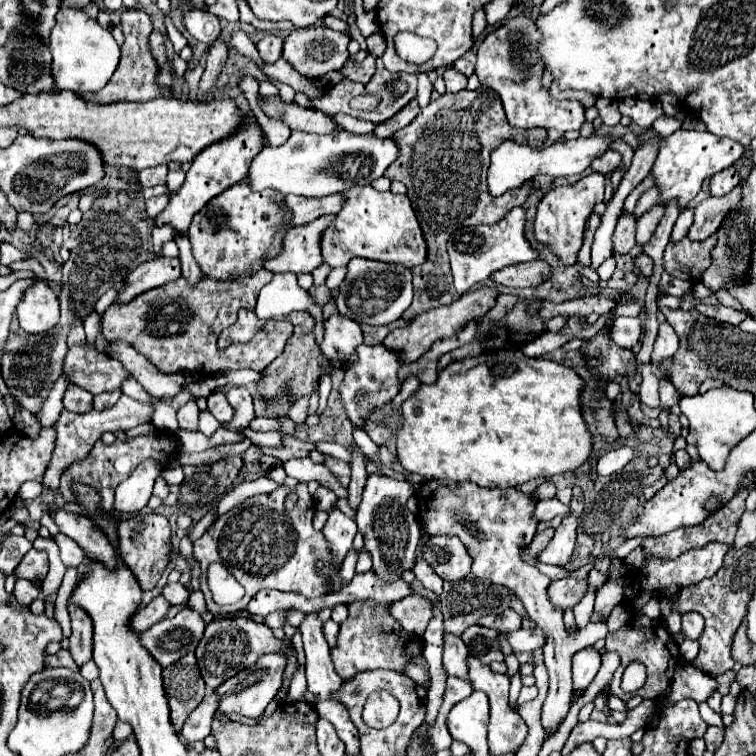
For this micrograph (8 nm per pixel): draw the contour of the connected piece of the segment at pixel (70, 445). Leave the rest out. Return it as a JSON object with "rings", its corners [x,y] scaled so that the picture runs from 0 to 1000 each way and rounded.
{"rings":[[[161,522],[159,530],[146,538],[146,541],[138,541],[138,544],[116,544],[116,546],[95,546],[95,544],[87,544],[82,541],[77,557],[71,560],[71,570],[74,570],[74,597],[69,599],[69,607],[63,612],[63,620],[58,626],[58,642],[66,644],[66,647],[77,647],[77,636],[79,636],[79,628],[101,610],[101,607],[111,607],[122,589],[135,578],[135,573],[146,570],[146,573],[156,573],[156,570],[169,570],[185,560],[196,560],[201,557],[201,549],[204,549],[204,536],[201,533],[188,533],[188,530],[180,530],[169,522]]]}

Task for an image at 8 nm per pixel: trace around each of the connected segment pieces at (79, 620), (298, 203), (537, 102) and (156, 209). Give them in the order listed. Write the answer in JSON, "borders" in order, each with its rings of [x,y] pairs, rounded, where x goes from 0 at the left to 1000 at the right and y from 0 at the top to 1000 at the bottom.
{"borders":[[[[90,798],[95,840],[93,840],[93,864],[103,882],[122,872],[122,821],[116,811],[95,798]]],[[[455,255],[431,258],[431,261],[423,261],[423,263],[407,263],[407,261],[392,261],[392,258],[378,261],[378,271],[389,282],[386,298],[410,295],[410,292],[415,292],[415,290],[421,290],[426,284],[447,282],[452,269],[455,269]]],[[[677,22],[669,28],[669,33],[659,36],[653,44],[648,44],[632,62],[632,83],[630,83],[630,99],[635,104],[638,115],[653,118],[664,136],[672,160],[677,168],[688,171],[704,171],[704,168],[720,168],[720,171],[738,171],[738,173],[757,173],[767,171],[772,157],[772,142],[765,134],[735,134],[728,128],[725,120],[717,118],[717,97],[720,89],[712,78],[712,52],[714,41],[709,38],[706,22]]],[[[217,255],[193,266],[193,279],[196,279],[196,287],[201,287],[201,292],[217,279],[217,274],[222,271],[222,263],[225,263],[225,255]]]]}

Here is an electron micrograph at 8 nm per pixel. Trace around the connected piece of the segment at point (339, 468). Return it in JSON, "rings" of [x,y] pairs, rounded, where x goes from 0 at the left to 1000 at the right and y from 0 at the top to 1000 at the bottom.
{"rings":[[[431,602],[429,618],[434,618],[434,620],[439,623],[439,628],[450,636],[452,644],[460,644],[460,639],[463,639],[463,618],[460,618],[460,612],[447,610],[447,607],[442,607],[439,602]]]}

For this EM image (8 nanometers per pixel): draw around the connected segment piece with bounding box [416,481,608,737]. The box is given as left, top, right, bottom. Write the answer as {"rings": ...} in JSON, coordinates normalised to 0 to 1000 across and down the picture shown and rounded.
{"rings":[[[563,636],[553,649],[553,689],[558,700],[569,708],[608,710],[622,737],[627,739],[624,758],[632,766],[646,766],[680,782],[690,792],[696,811],[720,835],[720,877],[728,893],[728,911],[717,933],[717,962],[725,975],[733,972],[738,959],[749,951],[757,930],[757,866],[775,853],[786,853],[791,845],[799,845],[804,837],[802,824],[778,824],[765,835],[762,843],[754,843],[743,824],[743,808],[725,795],[722,779],[728,774],[728,766],[717,761],[706,747],[690,742],[688,724],[704,716],[712,697],[712,692],[704,687],[704,676],[709,668],[704,655],[693,655],[685,647],[640,647],[630,644],[630,639],[590,636]]]}

